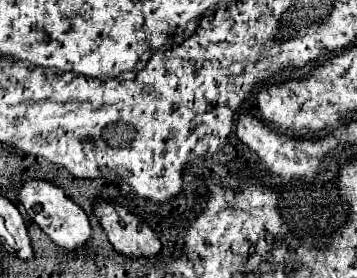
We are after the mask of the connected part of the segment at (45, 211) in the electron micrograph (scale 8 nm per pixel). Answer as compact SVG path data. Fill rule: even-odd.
M28 179L22 189L18 191L18 203L24 205L28 217L60 247L64 249L76 249L80 245L84 245L90 237L90 223L88 223L88 215L76 205L72 203L64 191L44 179Z

